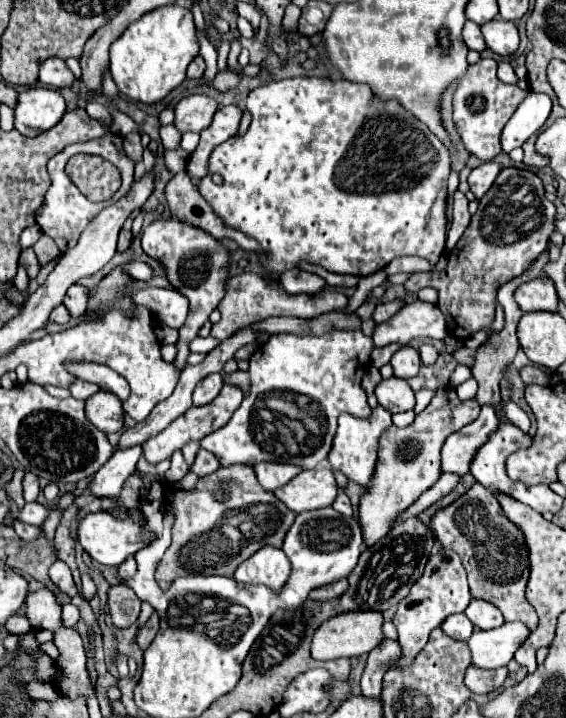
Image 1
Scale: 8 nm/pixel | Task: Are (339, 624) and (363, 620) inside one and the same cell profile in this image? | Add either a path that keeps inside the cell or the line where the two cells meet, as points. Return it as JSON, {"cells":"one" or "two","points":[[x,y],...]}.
{"cells":"one","points":[[351,618]]}

